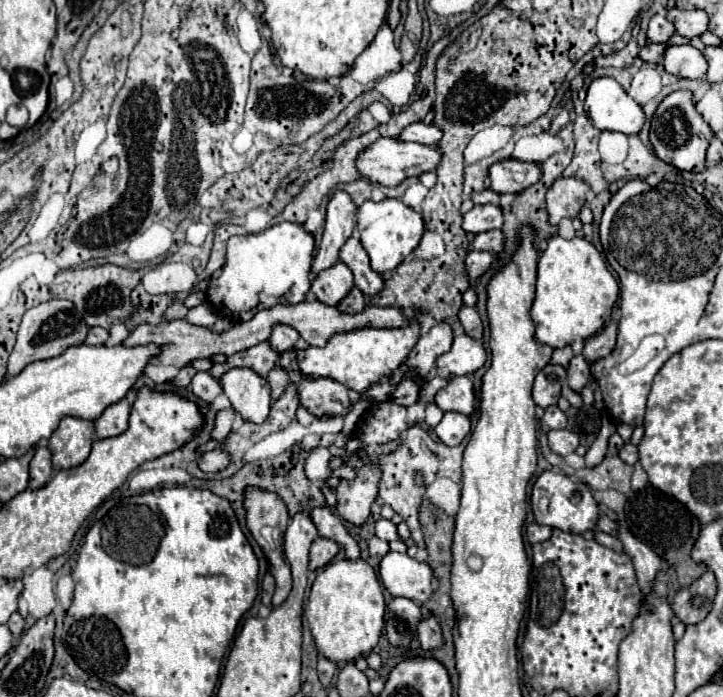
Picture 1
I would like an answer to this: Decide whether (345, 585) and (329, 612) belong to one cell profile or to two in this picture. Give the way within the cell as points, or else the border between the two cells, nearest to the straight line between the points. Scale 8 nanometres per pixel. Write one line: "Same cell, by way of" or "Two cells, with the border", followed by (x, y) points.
Same cell, by way of (340, 599)

